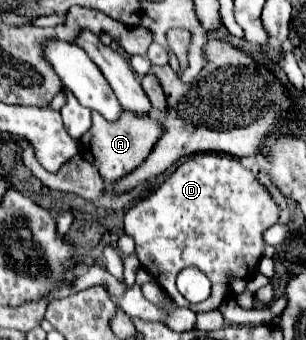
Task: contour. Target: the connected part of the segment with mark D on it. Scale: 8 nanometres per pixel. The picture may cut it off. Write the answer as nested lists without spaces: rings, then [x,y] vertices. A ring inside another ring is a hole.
[[[196,154],[184,160],[178,170],[148,198],[132,206],[124,216],[124,232],[136,242],[136,256],[142,268],[164,288],[164,292],[184,308],[194,312],[216,310],[230,296],[230,276],[248,278],[256,272],[258,260],[264,250],[262,232],[276,224],[278,206],[264,186],[260,186],[252,172],[242,168],[238,158],[220,158],[214,154]],[[188,266],[198,266],[212,282],[212,294],[200,304],[184,302],[184,296],[176,288],[176,276]]]

